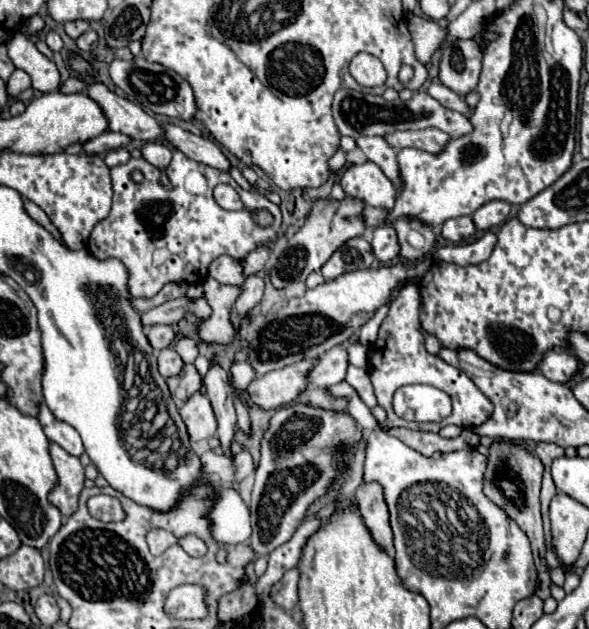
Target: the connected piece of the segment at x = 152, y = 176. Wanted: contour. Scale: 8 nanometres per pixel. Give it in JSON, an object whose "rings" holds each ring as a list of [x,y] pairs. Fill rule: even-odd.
{"rings":[[[174,151],[174,159],[168,169],[170,187],[164,187],[160,183],[160,171],[156,167],[152,167],[144,159],[134,159],[134,157],[128,163],[110,169],[110,175],[112,175],[112,189],[114,189],[112,211],[104,221],[100,221],[94,227],[88,241],[88,251],[96,255],[98,259],[118,257],[120,261],[124,261],[124,265],[130,271],[128,287],[132,297],[152,299],[168,281],[186,281],[190,285],[204,283],[208,277],[208,265],[216,257],[230,255],[234,259],[242,259],[254,247],[274,241],[280,231],[282,215],[274,203],[270,203],[260,193],[244,191],[242,187],[236,185],[236,181],[230,175],[218,169],[212,169],[204,163],[192,161],[182,151]],[[132,169],[140,169],[144,173],[144,181],[140,185],[132,183],[130,179]],[[188,169],[196,169],[208,179],[208,191],[204,195],[192,195],[184,189],[184,177]],[[218,183],[232,185],[240,193],[244,209],[224,211],[224,217],[220,219],[218,213],[222,211],[222,207],[218,207],[218,203],[212,197],[212,189]],[[256,209],[268,211],[274,217],[272,225],[268,227],[258,225],[252,217],[252,211]],[[160,247],[166,247],[170,251],[170,257],[164,265],[154,267],[152,253]]]}

